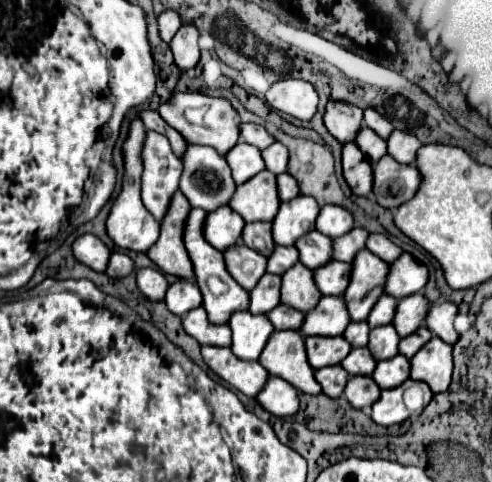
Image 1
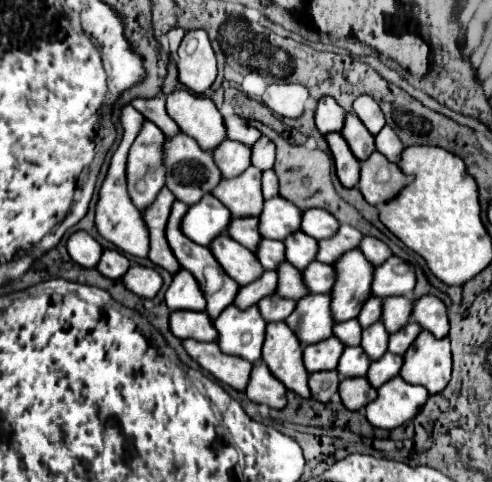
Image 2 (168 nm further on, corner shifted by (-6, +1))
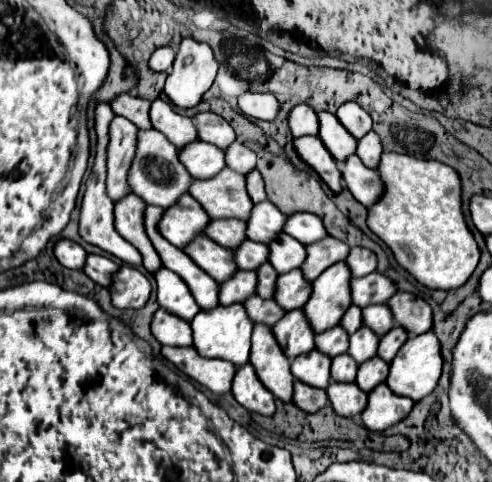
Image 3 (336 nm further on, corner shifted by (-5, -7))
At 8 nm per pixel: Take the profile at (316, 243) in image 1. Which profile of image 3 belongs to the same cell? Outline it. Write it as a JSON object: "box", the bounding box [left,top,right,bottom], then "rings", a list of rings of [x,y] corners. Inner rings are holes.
{"box":[269,232,307,274],"rings":[[[281,232],[271,244],[269,244],[269,250],[271,250],[271,256],[269,256],[269,262],[273,264],[273,268],[279,272],[279,274],[285,274],[285,272],[291,272],[295,268],[301,268],[301,264],[305,262],[307,258],[307,252],[305,252],[305,246],[301,242],[297,242],[295,238],[291,238],[289,234]]]}

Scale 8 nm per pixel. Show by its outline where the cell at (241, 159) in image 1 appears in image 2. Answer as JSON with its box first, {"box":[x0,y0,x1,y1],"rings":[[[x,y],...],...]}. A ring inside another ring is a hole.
{"box":[212,140,250,178],"rings":[[[224,140],[220,148],[212,150],[212,156],[216,160],[216,166],[220,168],[222,176],[234,178],[244,172],[244,168],[250,166],[250,148],[234,142],[234,140]]]}

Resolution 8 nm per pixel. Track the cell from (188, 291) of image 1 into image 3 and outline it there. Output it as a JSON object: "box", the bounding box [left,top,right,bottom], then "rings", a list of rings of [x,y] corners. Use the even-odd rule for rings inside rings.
{"box":[155,268,201,322],"rings":[[[161,268],[159,272],[155,272],[155,280],[157,280],[159,306],[191,322],[201,308],[195,304],[195,298],[191,296],[191,290],[187,288],[187,284],[179,280],[179,276],[175,276],[175,272],[169,272],[167,268]]]}

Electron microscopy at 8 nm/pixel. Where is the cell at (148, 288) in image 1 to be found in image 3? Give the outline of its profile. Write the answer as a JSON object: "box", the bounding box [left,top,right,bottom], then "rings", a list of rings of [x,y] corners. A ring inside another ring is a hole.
{"box":[109,266,151,308],"rings":[[[121,266],[109,286],[117,308],[143,308],[151,296],[151,282],[133,266]]]}

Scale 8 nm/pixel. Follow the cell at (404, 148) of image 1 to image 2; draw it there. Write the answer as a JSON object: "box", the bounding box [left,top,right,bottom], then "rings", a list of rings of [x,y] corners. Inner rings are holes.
{"box":[374,126,404,162],"rings":[[[384,126],[376,136],[374,136],[374,144],[376,144],[376,152],[384,154],[388,160],[398,162],[400,160],[400,152],[404,150],[402,142],[398,140],[396,132],[388,126]]]}

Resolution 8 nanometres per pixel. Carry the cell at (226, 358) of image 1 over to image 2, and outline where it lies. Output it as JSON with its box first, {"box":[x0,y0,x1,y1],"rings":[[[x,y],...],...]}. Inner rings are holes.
{"box":[182,340,252,390],"rings":[[[182,340],[182,346],[188,352],[188,356],[196,360],[204,370],[208,370],[218,382],[224,382],[234,390],[246,388],[252,370],[252,364],[248,360],[220,352],[216,342]]]}

